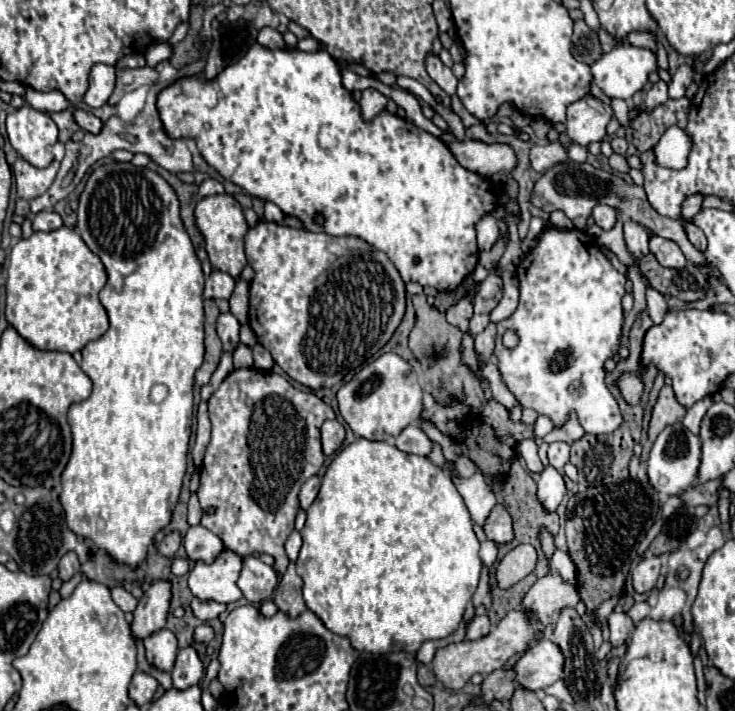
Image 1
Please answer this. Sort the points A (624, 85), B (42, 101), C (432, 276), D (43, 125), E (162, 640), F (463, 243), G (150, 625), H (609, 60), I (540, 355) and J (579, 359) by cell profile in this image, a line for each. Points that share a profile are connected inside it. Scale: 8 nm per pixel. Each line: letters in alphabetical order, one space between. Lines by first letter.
A H
B
C F
D
E
G
I J

